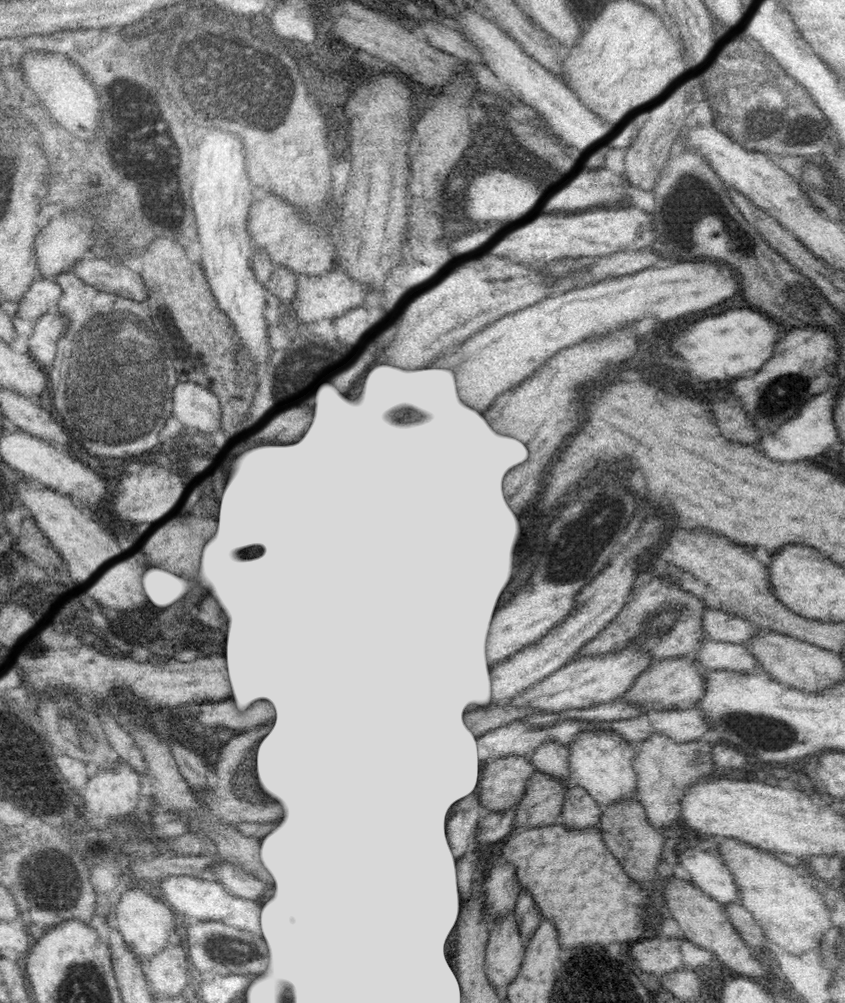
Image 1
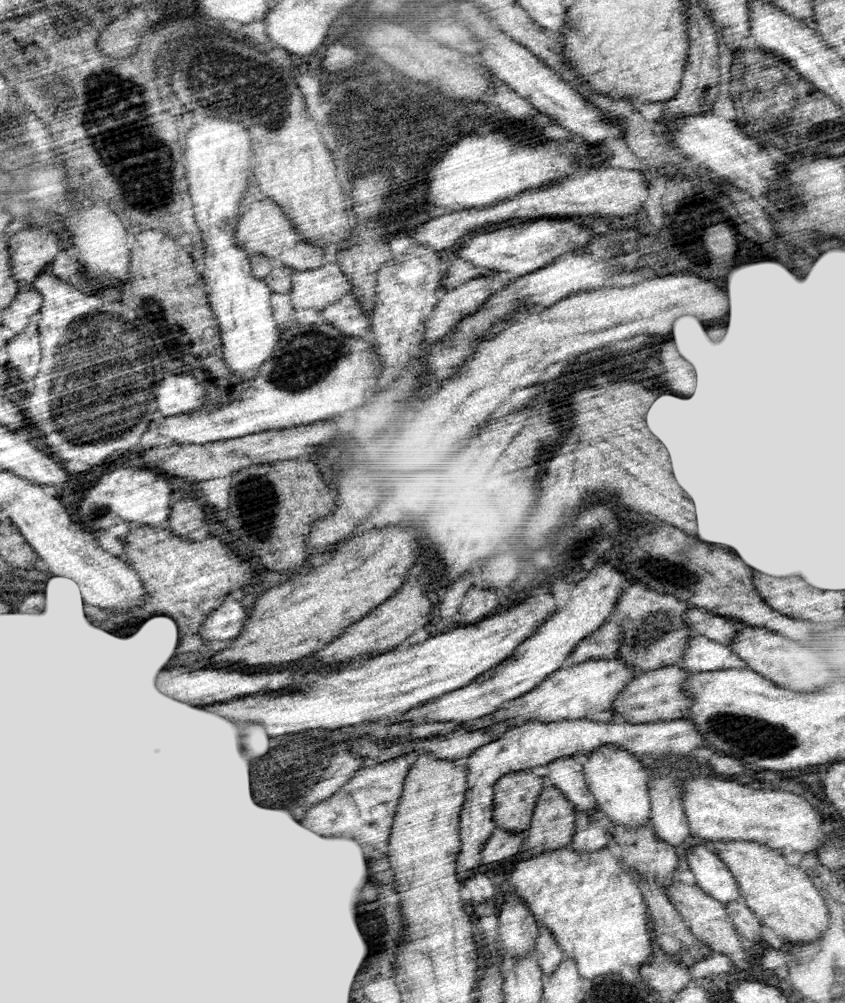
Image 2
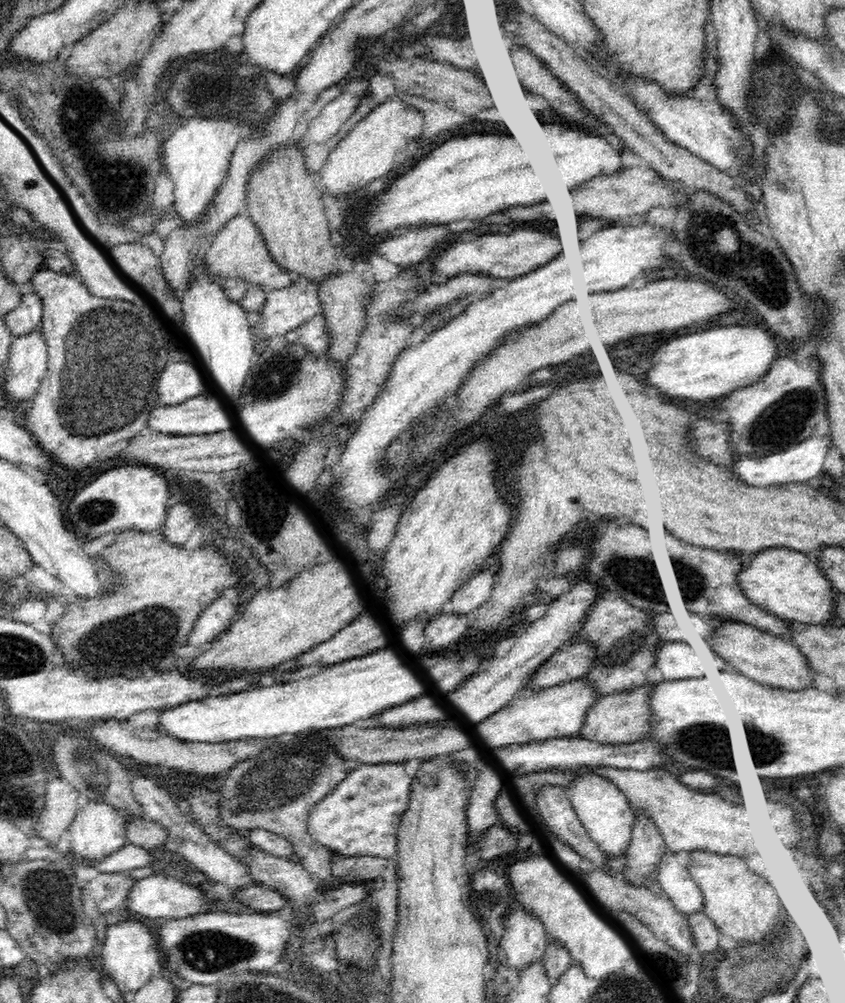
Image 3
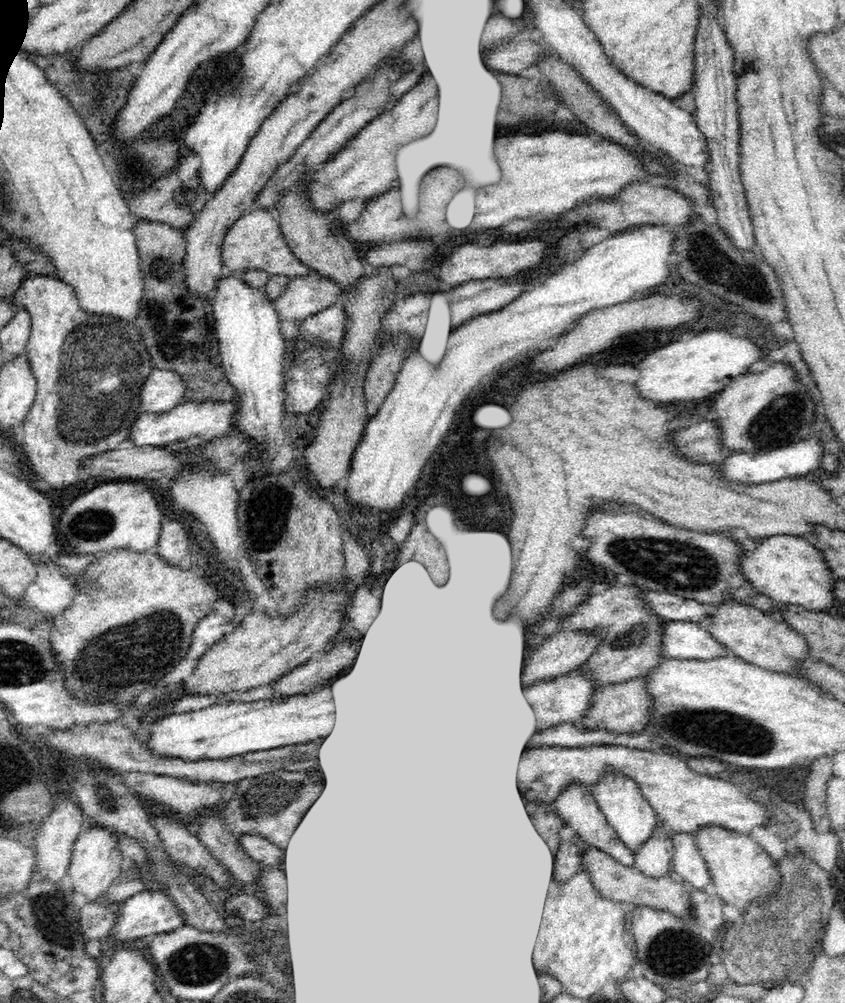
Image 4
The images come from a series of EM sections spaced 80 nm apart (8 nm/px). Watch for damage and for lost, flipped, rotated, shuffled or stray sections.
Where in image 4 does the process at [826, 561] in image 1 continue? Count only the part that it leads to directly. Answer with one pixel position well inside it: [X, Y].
[791, 570]

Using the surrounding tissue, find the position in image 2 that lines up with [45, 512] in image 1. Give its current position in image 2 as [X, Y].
[27, 508]

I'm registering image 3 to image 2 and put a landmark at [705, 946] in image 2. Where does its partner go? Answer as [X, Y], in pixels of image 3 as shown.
[677, 964]

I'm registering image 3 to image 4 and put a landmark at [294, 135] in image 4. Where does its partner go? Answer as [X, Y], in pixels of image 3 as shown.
[279, 138]

